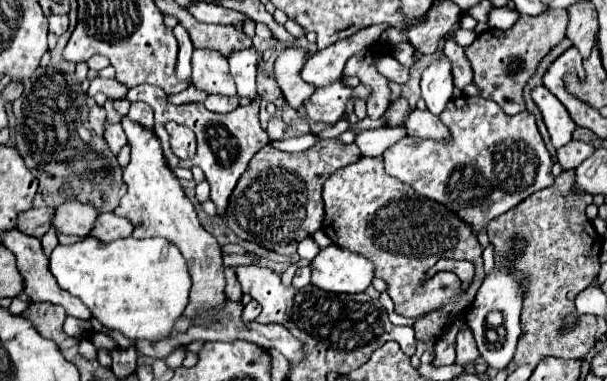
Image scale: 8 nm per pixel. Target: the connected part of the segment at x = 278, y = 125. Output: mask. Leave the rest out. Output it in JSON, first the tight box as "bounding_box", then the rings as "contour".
{"bounding_box":[267,118,287,142],"contour":[[[271,118],[269,120],[269,126],[267,126],[267,134],[269,134],[269,140],[273,142],[273,140],[281,140],[281,138],[285,138],[285,132],[287,132],[287,126],[285,126],[285,122],[281,120],[281,118]]]}

